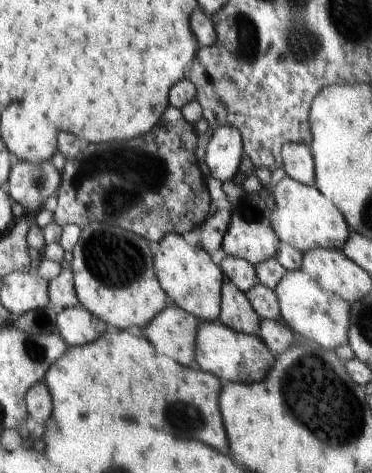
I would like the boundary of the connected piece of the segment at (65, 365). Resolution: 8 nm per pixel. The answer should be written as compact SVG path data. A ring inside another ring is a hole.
M111 325L106 328L107 331L105 330L103 335L100 335L97 339L94 339L88 344L83 344L82 346L68 346L65 353L59 359L56 359L54 365L47 370L44 381L51 394L53 406L51 417L49 417L47 421L51 421L51 419L69 419L69 421L75 423L75 421L79 421L81 417L85 419L85 417L91 417L91 415L97 415L97 413L99 413L99 415L111 415L111 419L101 419L101 423L107 425L107 423L113 423L117 417L119 417L119 419L131 419L131 421L133 421L133 419L135 419L135 411L137 411L137 419L139 419L139 423L143 423L143 427L155 427L155 423L157 423L159 427L155 427L155 431L165 431L165 433L169 433L169 435L173 435L173 437L179 437L179 439L185 439L185 437L187 437L187 439L195 439L195 441L201 441L201 443L209 445L209 447L216 449L223 455L229 455L230 447L218 400L220 398L220 391L222 390L222 382L220 379L212 373L204 372L196 360L193 367L185 367L184 365L181 365L181 363L177 363L173 357L155 351L153 344L146 337L139 335L137 331L115 329L115 326L111 327ZM147 403L159 405L159 407L157 407L159 411L157 411L157 409L151 411L151 407L147 407Z

